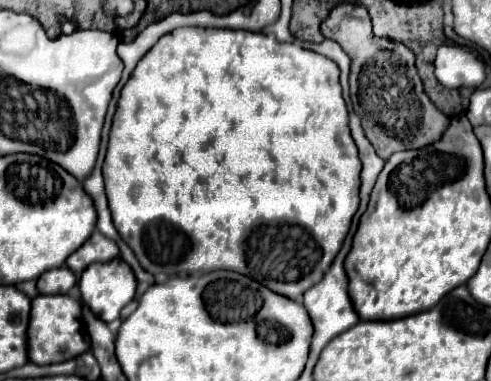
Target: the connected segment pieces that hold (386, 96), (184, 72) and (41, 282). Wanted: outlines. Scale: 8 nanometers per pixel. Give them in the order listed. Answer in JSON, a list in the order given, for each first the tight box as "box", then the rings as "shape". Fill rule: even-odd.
[{"box":[321,5,449,161],"shape":[[[361,5],[335,7],[329,13],[329,17],[323,21],[321,33],[325,39],[337,41],[343,47],[343,51],[349,53],[349,57],[351,57],[351,75],[349,75],[351,105],[353,105],[353,111],[361,119],[365,137],[371,141],[371,145],[375,147],[375,151],[381,159],[387,161],[395,151],[421,149],[421,147],[433,145],[435,141],[441,139],[443,131],[449,127],[449,117],[443,117],[441,111],[437,111],[437,107],[429,101],[429,97],[425,97],[423,83],[415,69],[415,55],[403,43],[395,43],[389,39],[377,39],[371,31],[371,19],[369,19],[369,13],[365,11],[365,7],[361,7]]]},{"box":[103,27,361,303],"shape":[[[213,27],[173,29],[171,33],[161,37],[153,45],[153,49],[149,49],[149,53],[145,53],[145,57],[137,63],[129,81],[121,89],[121,97],[109,133],[107,155],[103,163],[105,191],[109,197],[113,225],[121,235],[121,239],[133,249],[135,257],[139,259],[141,267],[147,273],[151,275],[165,273],[167,277],[175,277],[187,273],[209,273],[209,271],[227,269],[253,277],[271,291],[289,297],[297,303],[301,303],[305,289],[321,281],[325,269],[329,269],[329,265],[333,263],[337,249],[341,249],[341,241],[349,233],[351,219],[357,211],[357,193],[361,185],[359,173],[361,173],[361,161],[357,157],[357,147],[349,133],[347,105],[341,97],[341,85],[339,85],[339,67],[327,57],[321,57],[319,53],[307,51],[295,43],[281,43],[273,35],[233,31],[233,29],[213,29]],[[261,225],[281,227],[283,237],[277,239],[279,245],[275,247],[275,253],[267,255],[267,269],[261,269],[259,275],[247,265],[245,251],[249,235]]]},{"box":[37,267,77,295],"shape":[[[59,267],[59,269],[49,269],[37,279],[37,289],[41,295],[53,295],[53,293],[69,293],[75,287],[77,279],[69,269]]]}]

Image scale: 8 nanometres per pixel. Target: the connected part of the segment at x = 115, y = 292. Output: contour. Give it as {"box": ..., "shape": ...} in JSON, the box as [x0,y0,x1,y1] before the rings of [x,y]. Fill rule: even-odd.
{"box":[79,257,135,323],"shape":[[[115,257],[107,263],[93,263],[79,279],[81,301],[105,323],[119,317],[121,309],[135,295],[135,277],[129,265]]]}

